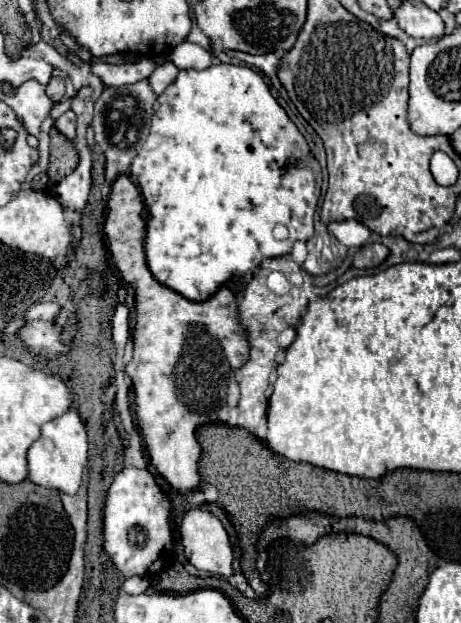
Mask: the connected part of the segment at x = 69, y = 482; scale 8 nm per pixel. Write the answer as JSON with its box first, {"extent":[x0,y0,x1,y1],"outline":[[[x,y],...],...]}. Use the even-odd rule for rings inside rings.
{"extent":[28,408,88,494],"outline":[[[72,408],[68,414],[54,418],[52,422],[42,426],[42,436],[28,450],[28,470],[30,480],[44,488],[54,488],[64,494],[76,494],[82,482],[82,472],[88,462],[88,436],[86,428]]]}

